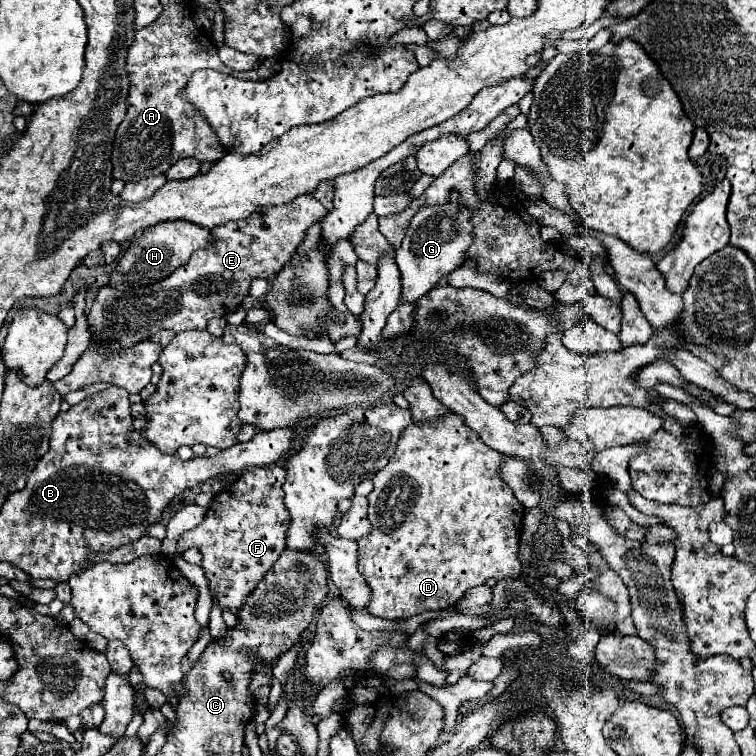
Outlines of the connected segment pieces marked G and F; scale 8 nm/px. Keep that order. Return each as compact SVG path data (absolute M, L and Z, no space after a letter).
M457 203L421 207L407 229L403 245L395 251L395 263L401 271L401 301L415 303L431 291L441 277L457 269L465 259L465 249L471 245L471 211Z
M281 465L243 471L235 483L213 497L203 523L179 539L177 551L185 551L191 545L199 547L203 555L201 567L209 579L213 603L217 603L221 611L237 613L285 549L285 527L289 523L281 489L285 475Z

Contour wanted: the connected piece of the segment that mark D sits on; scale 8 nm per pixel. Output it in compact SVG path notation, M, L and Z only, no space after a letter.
M449 413L447 417L439 417L435 421L423 423L423 425L409 425L401 439L397 441L395 447L395 455L391 457L389 465L385 465L375 477L375 489L371 491L369 499L369 521L373 523L373 531L359 539L359 573L365 577L367 585L371 587L371 601L369 601L369 613L381 619L393 619L393 621L403 621L409 619L413 615L425 613L425 611L441 611L441 609L449 609L453 607L457 601L463 599L463 595L479 585L485 585L487 579L495 577L495 579L505 579L505 577L521 577L521 561L517 557L519 551L519 533L523 527L523 517L525 517L525 507L521 507L521 503L517 503L515 495L509 491L509 487L499 479L497 471L499 471L499 463L501 463L501 453L493 451L491 447L487 447L479 435L475 431L469 431L469 427L465 427L465 423L461 423L461 419L457 419L457 415Z

